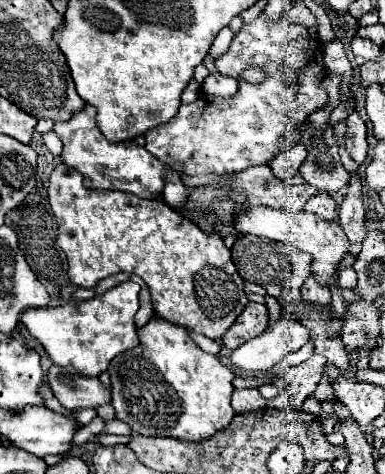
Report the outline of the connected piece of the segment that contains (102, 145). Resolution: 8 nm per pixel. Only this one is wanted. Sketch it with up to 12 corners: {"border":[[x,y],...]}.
{"border":[[85,105],[55,123],[61,161],[91,189],[155,199],[183,171],[133,141],[111,143]]}

